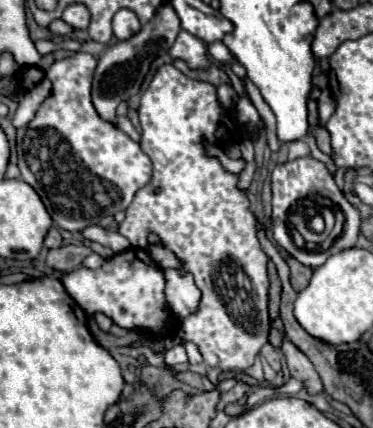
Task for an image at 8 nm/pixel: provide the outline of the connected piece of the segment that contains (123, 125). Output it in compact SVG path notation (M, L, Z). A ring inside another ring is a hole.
M116 117L114 125L116 125L118 129L122 129L124 133L128 133L128 135L130 135L134 141L140 141L140 135L138 135L138 131L134 129L134 125L130 123L130 119L128 119L128 117Z

